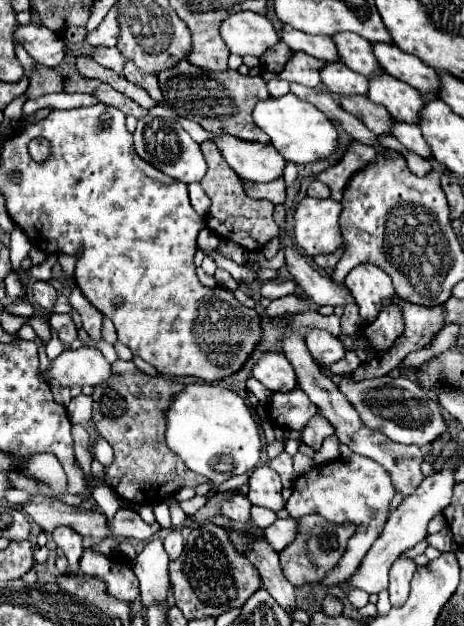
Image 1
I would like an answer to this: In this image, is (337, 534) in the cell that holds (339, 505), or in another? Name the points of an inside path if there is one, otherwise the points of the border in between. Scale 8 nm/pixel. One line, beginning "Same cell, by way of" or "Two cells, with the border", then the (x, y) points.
Two cells, with the border (299, 518), (317, 514), (332, 523), (354, 524), (354, 535), (349, 539), (345, 554), (341, 557), (335, 568), (326, 572)

